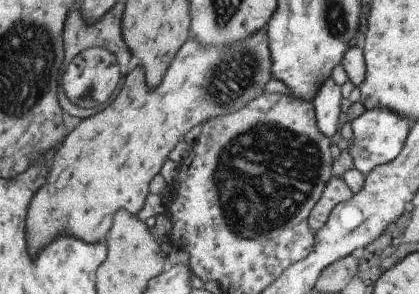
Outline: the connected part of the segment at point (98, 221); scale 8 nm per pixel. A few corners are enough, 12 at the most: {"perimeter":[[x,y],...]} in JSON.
{"perimeter":[[265,31],[131,69],[31,201],[31,253],[136,214],[185,131],[272,78]]}

